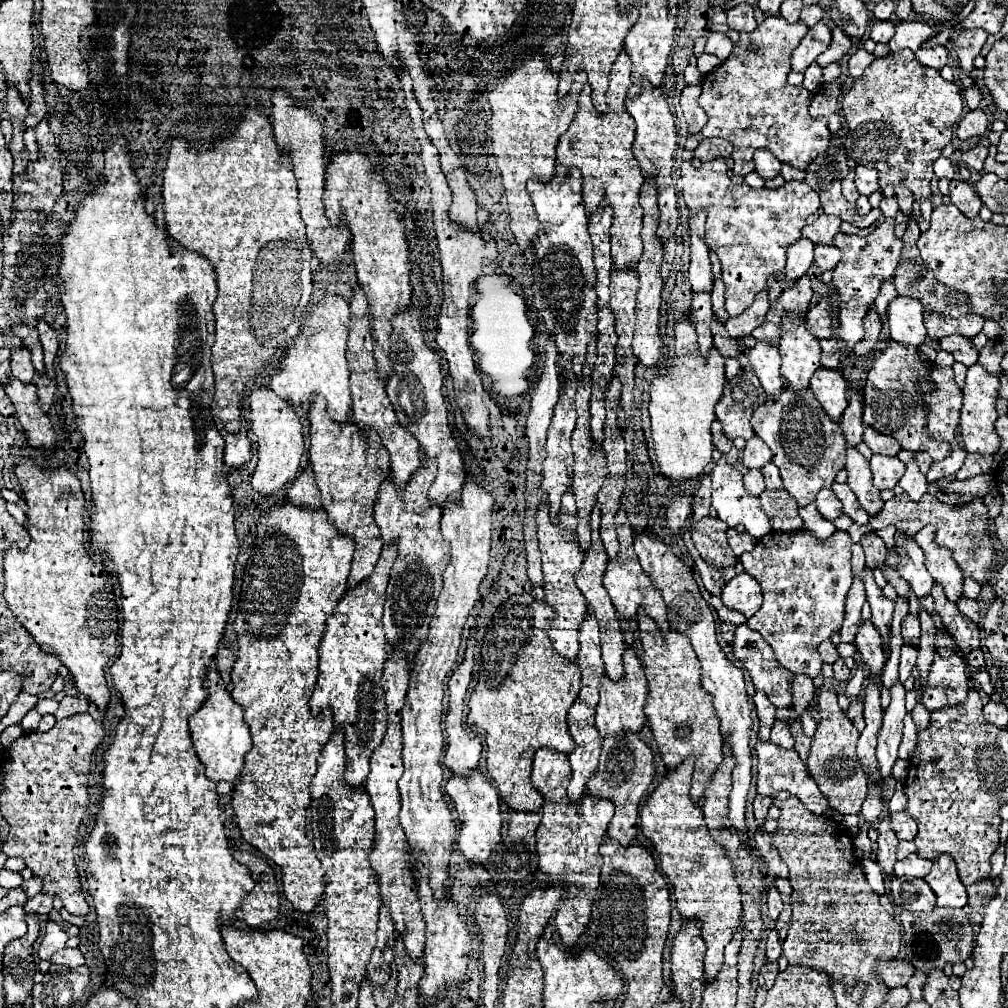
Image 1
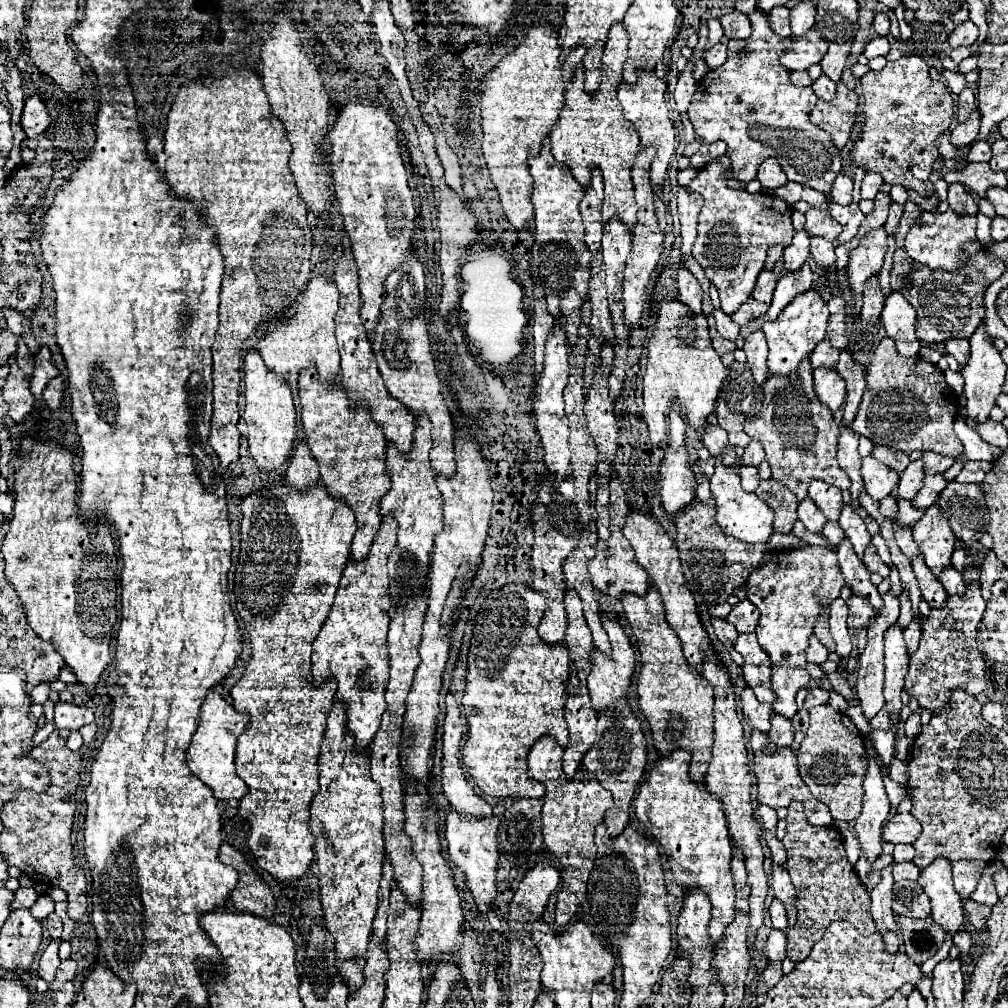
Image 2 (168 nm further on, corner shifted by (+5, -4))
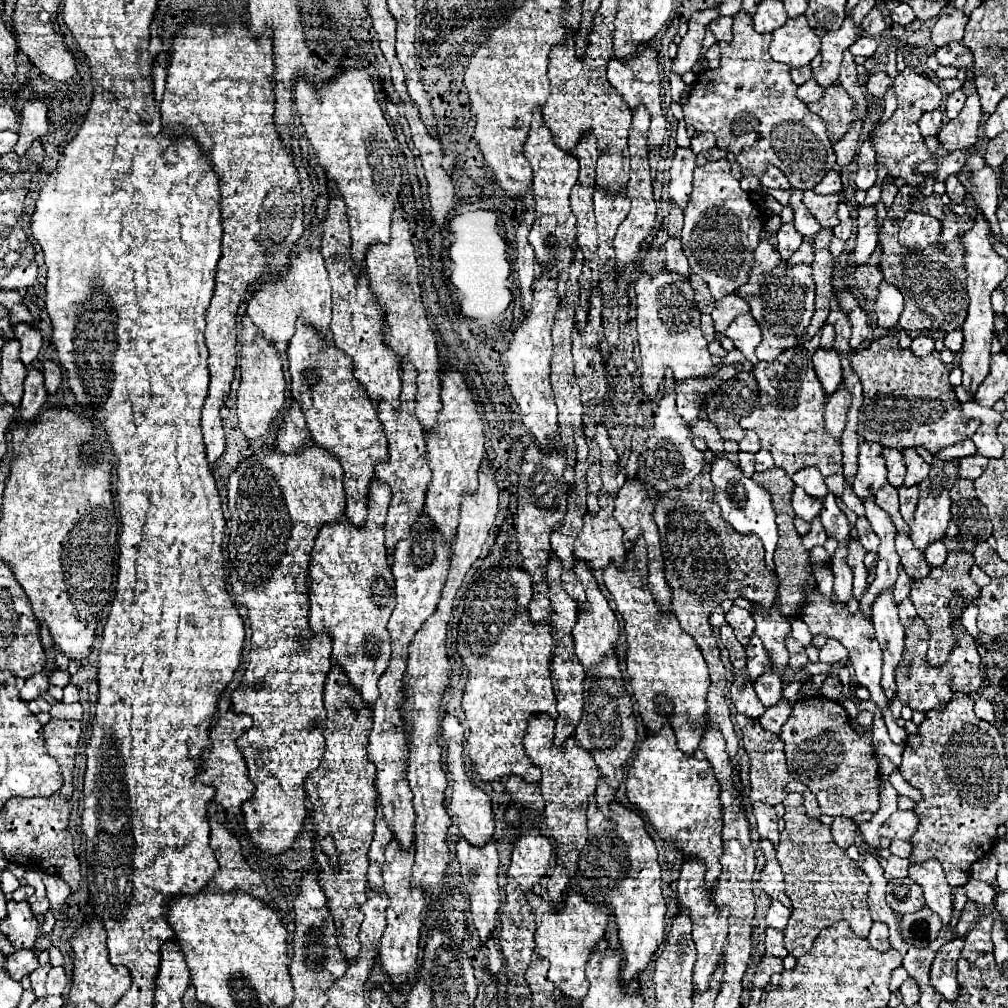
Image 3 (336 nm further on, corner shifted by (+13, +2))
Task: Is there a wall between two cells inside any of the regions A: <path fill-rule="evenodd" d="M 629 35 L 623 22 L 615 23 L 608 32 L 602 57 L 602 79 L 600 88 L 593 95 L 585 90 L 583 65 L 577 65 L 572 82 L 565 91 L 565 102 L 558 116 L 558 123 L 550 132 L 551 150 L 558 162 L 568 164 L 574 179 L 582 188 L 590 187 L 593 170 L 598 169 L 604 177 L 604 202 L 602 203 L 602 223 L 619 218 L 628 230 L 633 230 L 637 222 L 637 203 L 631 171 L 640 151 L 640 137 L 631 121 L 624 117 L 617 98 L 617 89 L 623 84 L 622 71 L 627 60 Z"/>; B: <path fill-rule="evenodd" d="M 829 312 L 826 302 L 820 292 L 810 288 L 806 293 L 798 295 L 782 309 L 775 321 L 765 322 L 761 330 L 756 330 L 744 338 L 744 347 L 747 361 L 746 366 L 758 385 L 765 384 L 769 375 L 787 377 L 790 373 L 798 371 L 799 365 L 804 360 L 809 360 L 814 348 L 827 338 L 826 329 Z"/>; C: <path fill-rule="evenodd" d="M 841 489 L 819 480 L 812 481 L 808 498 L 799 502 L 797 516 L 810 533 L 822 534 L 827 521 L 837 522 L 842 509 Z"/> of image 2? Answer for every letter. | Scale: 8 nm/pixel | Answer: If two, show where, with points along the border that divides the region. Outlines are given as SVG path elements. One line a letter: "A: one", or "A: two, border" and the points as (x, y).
A: one
B: two, border (761, 330), (768, 347), (766, 364), (770, 374)
C: two, border (808, 498), (818, 509), (827, 520)

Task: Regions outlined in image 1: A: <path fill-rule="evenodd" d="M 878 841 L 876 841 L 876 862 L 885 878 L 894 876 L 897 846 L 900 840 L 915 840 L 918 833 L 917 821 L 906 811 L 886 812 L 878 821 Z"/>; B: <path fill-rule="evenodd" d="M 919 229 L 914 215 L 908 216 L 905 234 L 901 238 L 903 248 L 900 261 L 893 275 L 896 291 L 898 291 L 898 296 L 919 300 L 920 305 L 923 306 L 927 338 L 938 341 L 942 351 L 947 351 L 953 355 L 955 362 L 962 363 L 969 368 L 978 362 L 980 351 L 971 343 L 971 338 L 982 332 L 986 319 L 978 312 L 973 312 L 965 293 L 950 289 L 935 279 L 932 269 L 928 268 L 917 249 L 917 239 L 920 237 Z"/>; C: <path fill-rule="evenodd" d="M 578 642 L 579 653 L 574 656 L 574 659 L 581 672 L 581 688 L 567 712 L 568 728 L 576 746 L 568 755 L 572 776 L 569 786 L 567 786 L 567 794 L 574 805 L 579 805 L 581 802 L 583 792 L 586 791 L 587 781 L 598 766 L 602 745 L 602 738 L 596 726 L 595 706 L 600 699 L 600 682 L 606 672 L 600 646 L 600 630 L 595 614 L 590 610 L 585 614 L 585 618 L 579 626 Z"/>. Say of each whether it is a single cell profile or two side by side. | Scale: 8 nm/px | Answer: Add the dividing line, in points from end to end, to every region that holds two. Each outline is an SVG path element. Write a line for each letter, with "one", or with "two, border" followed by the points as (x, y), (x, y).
A: two, border (890, 813), (889, 828), (900, 839)
B: two, border (970, 338), (956, 333), (943, 336), (938, 341)
C: one

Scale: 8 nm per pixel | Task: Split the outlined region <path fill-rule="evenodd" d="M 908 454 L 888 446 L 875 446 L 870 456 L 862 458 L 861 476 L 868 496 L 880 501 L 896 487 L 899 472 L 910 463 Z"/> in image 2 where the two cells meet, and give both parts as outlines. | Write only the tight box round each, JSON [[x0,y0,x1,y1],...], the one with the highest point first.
[[871,446,911,472],[861,454,899,501]]

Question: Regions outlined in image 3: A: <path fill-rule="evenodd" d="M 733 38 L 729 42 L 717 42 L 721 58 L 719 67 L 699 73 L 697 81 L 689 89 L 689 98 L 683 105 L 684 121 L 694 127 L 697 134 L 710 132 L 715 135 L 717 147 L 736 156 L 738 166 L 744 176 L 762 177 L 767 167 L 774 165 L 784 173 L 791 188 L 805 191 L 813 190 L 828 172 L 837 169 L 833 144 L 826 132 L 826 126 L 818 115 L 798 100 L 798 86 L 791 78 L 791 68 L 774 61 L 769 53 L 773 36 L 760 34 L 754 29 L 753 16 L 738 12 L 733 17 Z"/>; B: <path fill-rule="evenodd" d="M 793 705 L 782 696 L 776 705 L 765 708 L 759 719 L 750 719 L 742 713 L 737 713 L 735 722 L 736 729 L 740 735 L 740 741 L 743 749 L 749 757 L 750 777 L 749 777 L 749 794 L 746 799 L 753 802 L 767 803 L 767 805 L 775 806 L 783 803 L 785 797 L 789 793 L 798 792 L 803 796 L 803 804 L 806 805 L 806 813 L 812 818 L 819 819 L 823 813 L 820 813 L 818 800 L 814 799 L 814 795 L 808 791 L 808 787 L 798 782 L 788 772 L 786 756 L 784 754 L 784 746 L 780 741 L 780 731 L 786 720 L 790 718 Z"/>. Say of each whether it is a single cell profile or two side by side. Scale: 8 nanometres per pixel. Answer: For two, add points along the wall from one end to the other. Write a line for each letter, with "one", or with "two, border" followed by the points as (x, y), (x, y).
A: one
B: two, border (759, 719), (758, 722), (764, 728), (778, 735)

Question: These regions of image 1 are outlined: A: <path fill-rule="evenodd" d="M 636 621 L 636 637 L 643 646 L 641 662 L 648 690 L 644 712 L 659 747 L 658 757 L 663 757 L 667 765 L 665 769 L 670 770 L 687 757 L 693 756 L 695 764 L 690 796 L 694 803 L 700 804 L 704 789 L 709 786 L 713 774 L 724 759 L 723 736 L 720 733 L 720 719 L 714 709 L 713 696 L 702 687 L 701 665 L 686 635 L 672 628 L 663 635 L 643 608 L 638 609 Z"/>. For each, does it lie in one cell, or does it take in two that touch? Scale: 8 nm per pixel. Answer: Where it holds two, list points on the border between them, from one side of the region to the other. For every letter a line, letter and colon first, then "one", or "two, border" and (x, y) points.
A: one

